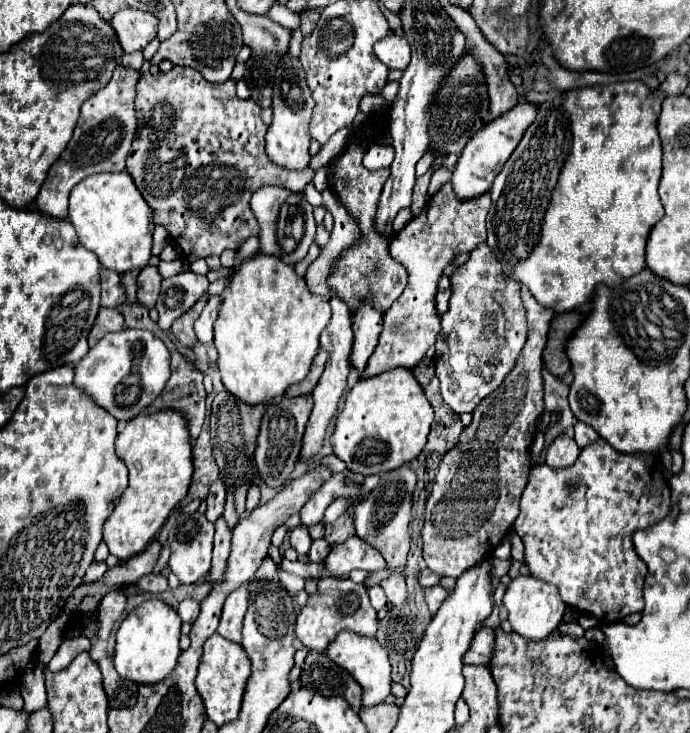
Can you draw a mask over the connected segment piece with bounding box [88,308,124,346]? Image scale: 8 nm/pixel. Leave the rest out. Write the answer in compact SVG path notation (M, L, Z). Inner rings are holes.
M100 308L98 318L88 334L88 344L94 346L108 332L120 332L120 330L124 330L124 318L118 312L118 308Z

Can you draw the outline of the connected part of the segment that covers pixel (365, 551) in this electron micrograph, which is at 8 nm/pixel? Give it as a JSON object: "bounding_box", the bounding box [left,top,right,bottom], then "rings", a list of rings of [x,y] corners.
{"bounding_box":[324,536,384,574],"rings":[[[350,536],[346,542],[336,544],[324,560],[326,570],[330,574],[348,574],[352,570],[382,570],[384,560],[376,548],[360,540],[358,536]]]}

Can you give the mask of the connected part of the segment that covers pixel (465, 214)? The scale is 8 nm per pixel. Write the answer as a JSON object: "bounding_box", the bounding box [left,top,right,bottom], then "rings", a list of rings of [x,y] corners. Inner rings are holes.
{"bounding_box":[362,182,490,378],"rings":[[[450,182],[436,192],[424,210],[414,216],[404,230],[394,234],[390,242],[390,256],[402,264],[408,272],[408,286],[400,294],[400,298],[390,306],[384,314],[384,330],[380,334],[380,342],[366,364],[366,374],[362,378],[370,378],[382,374],[392,368],[408,368],[412,370],[426,354],[426,350],[436,342],[440,334],[440,318],[436,316],[434,296],[438,278],[442,276],[444,266],[452,262],[452,258],[460,252],[472,252],[478,244],[486,242],[484,220],[490,208],[490,194],[482,194],[474,200],[458,202],[454,198]]]}

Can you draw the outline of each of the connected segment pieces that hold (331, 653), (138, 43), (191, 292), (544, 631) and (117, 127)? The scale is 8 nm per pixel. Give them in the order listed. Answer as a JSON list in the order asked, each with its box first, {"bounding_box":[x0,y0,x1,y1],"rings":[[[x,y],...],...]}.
[{"bounding_box":[326,630,392,706],"rings":[[[344,630],[342,634],[338,634],[334,642],[330,642],[330,646],[326,648],[326,654],[338,666],[348,670],[358,680],[358,684],[364,688],[364,696],[362,696],[364,706],[376,706],[378,702],[384,702],[384,698],[390,694],[390,684],[392,684],[390,662],[388,662],[388,654],[384,646],[376,638],[366,638],[366,636]]]},{"bounding_box":[110,8,158,52],"rings":[[[134,8],[118,10],[110,20],[110,26],[114,26],[114,32],[118,34],[118,42],[124,52],[144,50],[146,44],[152,42],[158,32],[156,16]]]},{"bounding_box":[156,270,208,332],"rings":[[[184,270],[180,274],[174,274],[170,278],[162,280],[162,292],[156,302],[156,310],[160,312],[158,326],[168,332],[172,322],[180,318],[184,312],[188,312],[200,296],[206,294],[208,278],[194,274],[190,270]]]},{"bounding_box":[502,576,566,640],"rings":[[[518,576],[510,580],[502,604],[508,610],[508,620],[514,632],[528,640],[544,640],[548,634],[552,634],[552,630],[556,630],[558,624],[562,622],[566,610],[566,604],[562,602],[558,588],[550,586],[548,582],[536,580],[534,576]]]},{"bounding_box":[36,64,140,218],"rings":[[[122,64],[116,66],[112,80],[98,90],[90,100],[82,104],[80,120],[76,124],[74,136],[68,142],[66,150],[60,154],[60,158],[52,164],[48,170],[48,178],[44,180],[44,186],[40,188],[40,194],[36,198],[36,208],[50,216],[50,218],[66,218],[68,216],[68,194],[70,190],[82,182],[86,176],[96,172],[122,172],[126,154],[130,152],[130,144],[136,136],[138,124],[136,124],[136,110],[134,110],[134,94],[136,94],[136,82],[140,72],[130,70]]]}]

